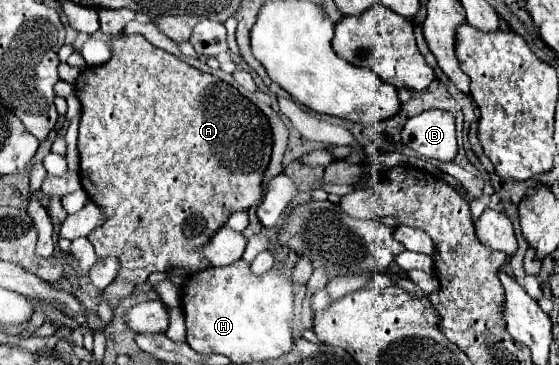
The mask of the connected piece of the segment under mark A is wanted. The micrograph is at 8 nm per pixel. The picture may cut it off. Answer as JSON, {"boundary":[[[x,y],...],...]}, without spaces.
{"boundary":[[[140,34],[114,38],[112,40],[112,58],[102,66],[86,68],[80,74],[80,78],[76,80],[74,88],[82,102],[82,120],[80,120],[80,136],[78,136],[82,188],[88,192],[90,200],[94,204],[98,204],[106,214],[106,222],[100,228],[92,230],[92,234],[88,234],[88,240],[92,242],[98,258],[116,256],[120,260],[118,278],[130,280],[132,284],[142,284],[148,280],[148,276],[152,272],[166,272],[172,266],[184,264],[192,272],[206,268],[208,264],[196,252],[200,248],[200,244],[208,242],[212,238],[212,234],[220,226],[226,224],[226,220],[230,218],[232,212],[248,210],[252,204],[258,204],[258,200],[262,198],[262,178],[264,178],[264,172],[268,168],[272,154],[272,130],[270,130],[266,116],[248,98],[244,98],[234,86],[218,80],[212,74],[206,74],[206,72],[200,72],[200,70],[188,66],[186,62],[178,60],[176,56],[172,56],[156,46],[150,46],[150,42]]]}

